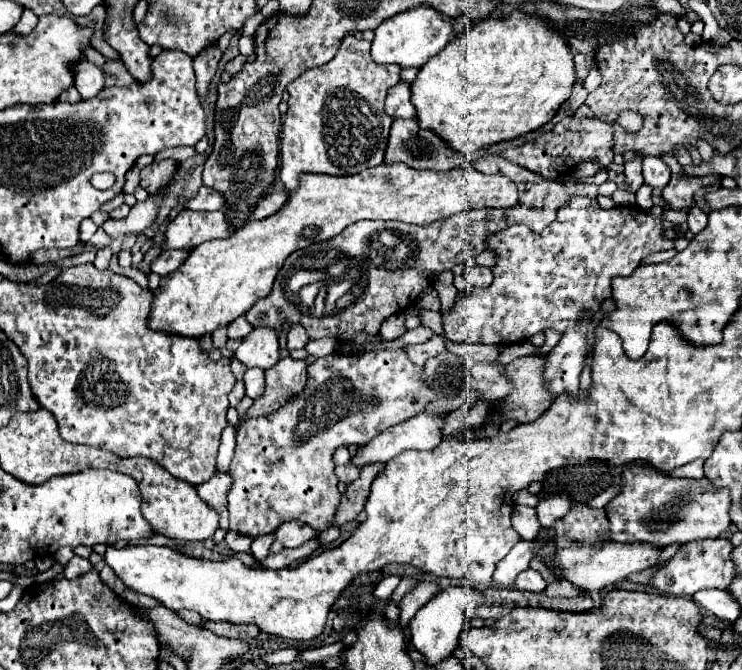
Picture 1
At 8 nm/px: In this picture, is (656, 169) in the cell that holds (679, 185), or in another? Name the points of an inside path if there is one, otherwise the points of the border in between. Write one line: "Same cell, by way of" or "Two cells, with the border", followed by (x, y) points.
Two cells, with the border (662, 191), (665, 187), (667, 187), (668, 182), (671, 180), (671, 170), (670, 167), (666, 164)

